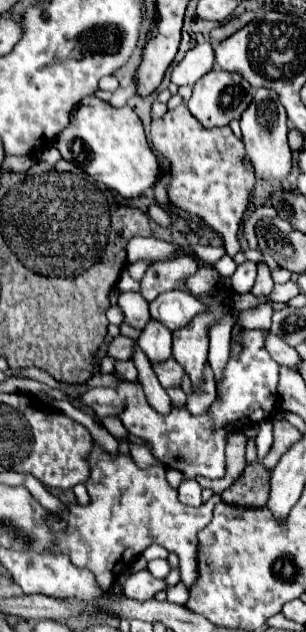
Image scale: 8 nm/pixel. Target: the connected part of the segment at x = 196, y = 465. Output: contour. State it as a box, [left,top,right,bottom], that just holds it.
[116,330,278,478]

